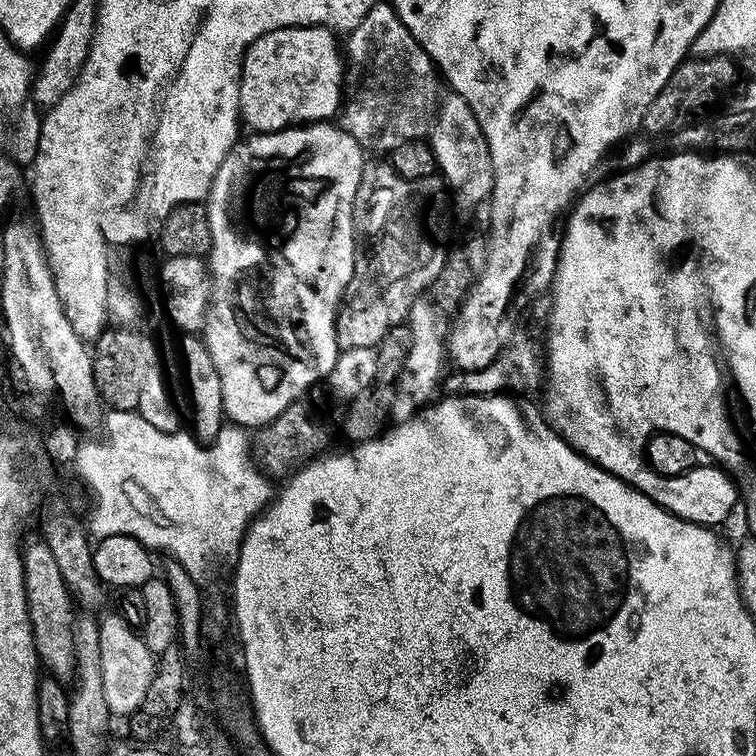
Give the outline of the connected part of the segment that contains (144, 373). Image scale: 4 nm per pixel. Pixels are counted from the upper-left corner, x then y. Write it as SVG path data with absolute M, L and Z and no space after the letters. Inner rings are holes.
M108 326L94 341L94 380L100 399L111 411L135 412L140 407L142 386L153 379L152 367L156 364L156 344L136 326Z

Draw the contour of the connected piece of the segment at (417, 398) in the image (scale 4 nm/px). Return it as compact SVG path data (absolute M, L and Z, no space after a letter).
M421 294L409 310L407 323L414 334L414 343L410 346L406 366L402 366L402 374L394 382L395 394L391 413L393 421L411 420L417 412L437 399L436 391L444 380L444 360L446 364L449 359L450 316L448 320L449 313L443 307L441 308L434 301L427 300L427 295Z

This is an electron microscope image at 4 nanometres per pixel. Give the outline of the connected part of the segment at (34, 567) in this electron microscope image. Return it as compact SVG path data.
M37 542L23 549L24 557L24 593L26 594L26 602L28 603L28 621L32 627L32 637L34 638L34 646L39 663L57 680L67 681L67 676L71 677L76 670L75 648L72 645L74 642L73 623L74 623L74 600L69 593L68 586L63 580L62 571L58 568L54 560L53 554L50 552L50 547L43 542Z

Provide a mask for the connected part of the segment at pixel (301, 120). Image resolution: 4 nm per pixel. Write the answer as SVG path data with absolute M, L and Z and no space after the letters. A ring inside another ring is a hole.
M324 26L279 28L262 34L248 47L240 67L240 114L253 133L316 126L341 111L346 68L341 53L336 53L335 39Z

